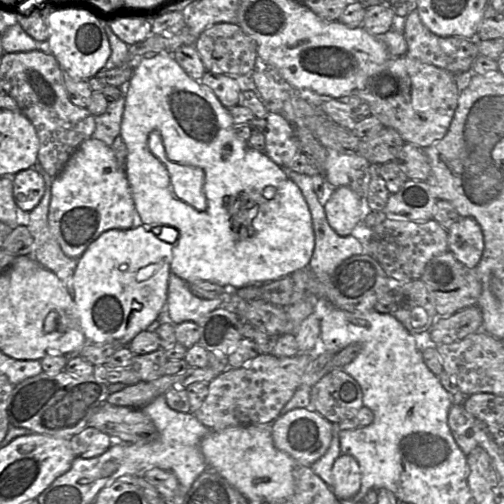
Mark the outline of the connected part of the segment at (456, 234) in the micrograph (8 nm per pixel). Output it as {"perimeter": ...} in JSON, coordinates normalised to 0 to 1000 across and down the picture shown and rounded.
{"perimeter":[[[915,431],[889,458],[889,496],[931,532],[944,532],[960,498],[954,450],[935,431]]]}

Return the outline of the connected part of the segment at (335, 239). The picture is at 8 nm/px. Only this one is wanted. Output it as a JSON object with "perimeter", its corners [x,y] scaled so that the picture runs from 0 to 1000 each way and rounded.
{"perimeter":[[[563,333],[563,339],[571,343],[573,353],[593,371],[615,417],[625,466],[625,486],[613,520],[613,532],[633,558],[653,554],[669,530],[692,510],[714,504],[732,504],[716,474],[708,474],[698,464],[690,468],[675,468],[655,450],[645,427],[643,407],[633,401],[621,379],[619,351],[577,339],[569,333]]]}

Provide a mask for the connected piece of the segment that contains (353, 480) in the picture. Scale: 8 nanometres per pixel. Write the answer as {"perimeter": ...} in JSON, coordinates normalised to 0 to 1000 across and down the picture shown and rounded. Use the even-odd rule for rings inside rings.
{"perimeter":[[[677,901],[661,919],[659,946],[659,974],[671,992],[696,990],[712,976],[716,933],[700,905]]]}

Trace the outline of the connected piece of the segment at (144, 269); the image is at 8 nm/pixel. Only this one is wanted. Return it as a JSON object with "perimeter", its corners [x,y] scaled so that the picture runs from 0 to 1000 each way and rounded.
{"perimeter":[[[315,444],[206,458],[153,514],[145,548],[145,595],[171,677],[236,677],[252,687],[276,659],[292,655],[325,615],[345,482],[317,476],[300,458],[302,448]]]}

